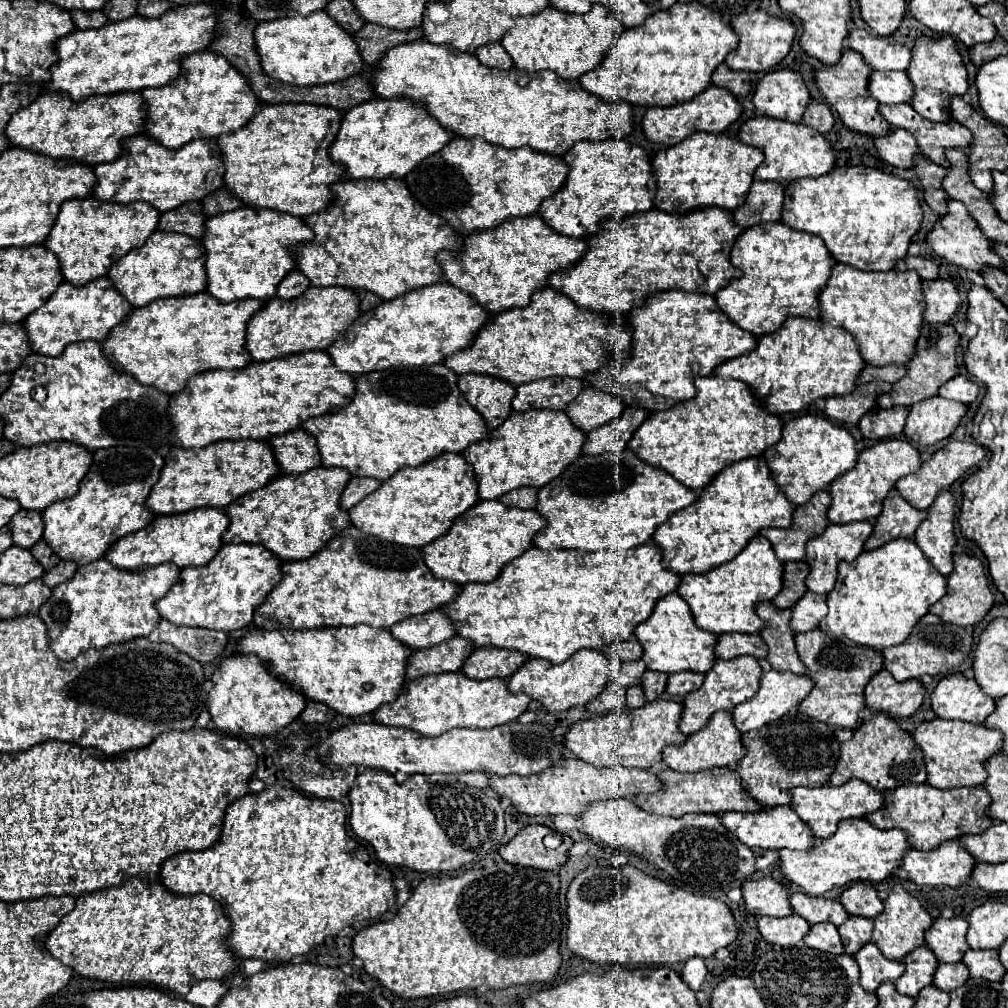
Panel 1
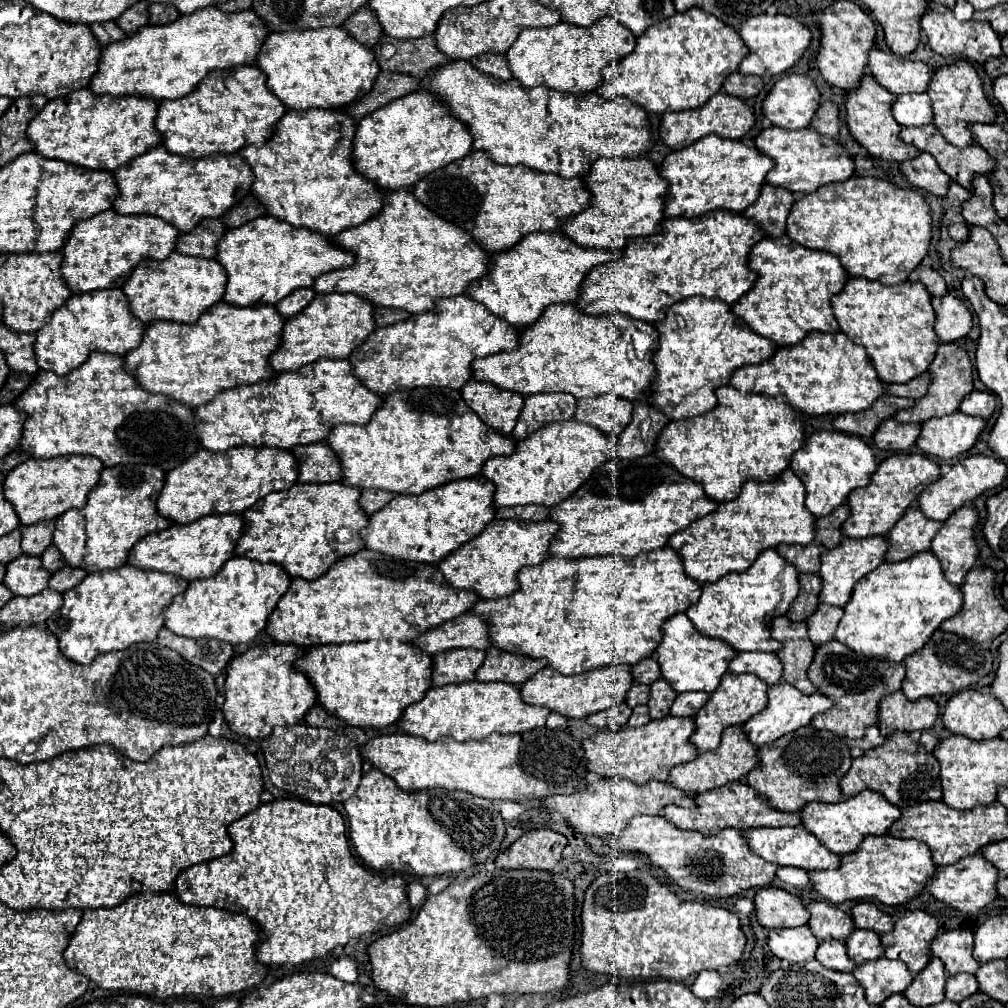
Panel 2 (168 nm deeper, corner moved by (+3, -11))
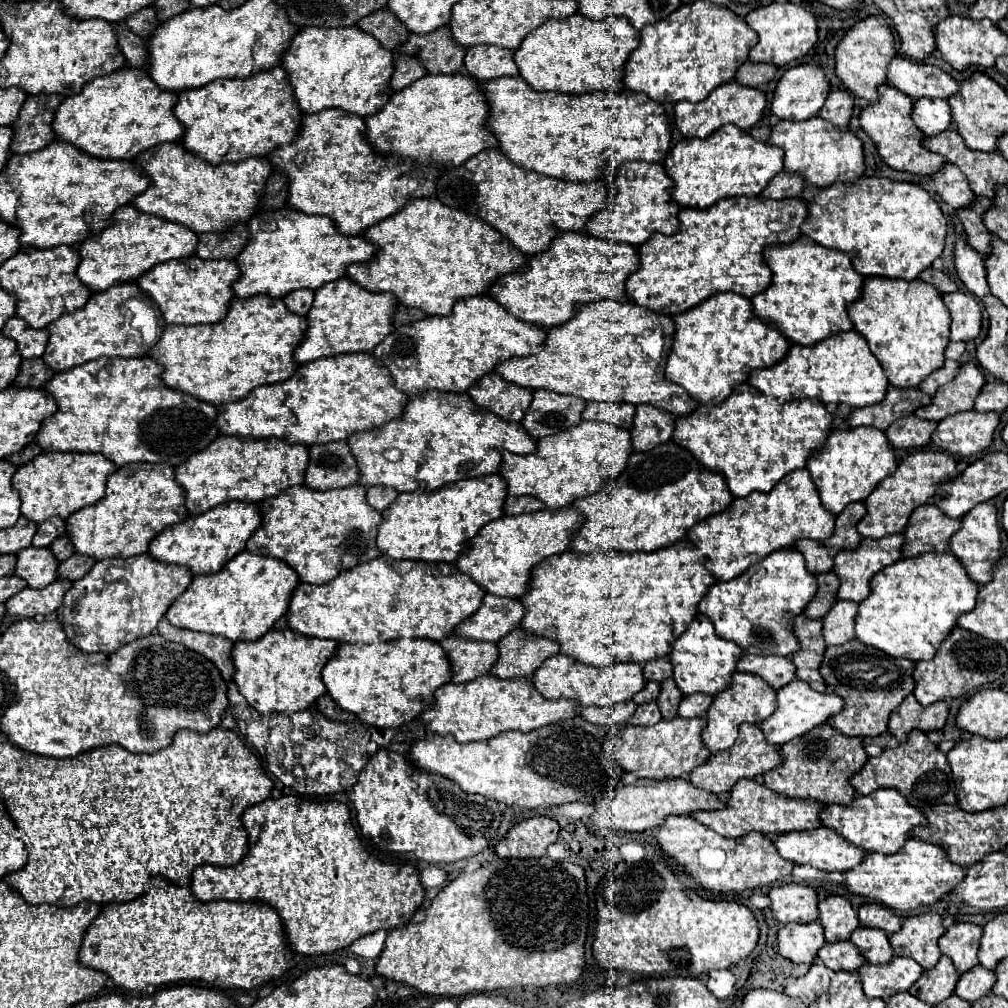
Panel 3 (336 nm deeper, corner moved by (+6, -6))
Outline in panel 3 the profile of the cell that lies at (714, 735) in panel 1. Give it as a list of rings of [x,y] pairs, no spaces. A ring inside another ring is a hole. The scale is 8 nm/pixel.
[[[744,723],[744,725],[740,725],[740,735],[738,735],[736,743],[734,743],[728,751],[716,753],[716,755],[712,755],[712,757],[708,759],[708,763],[696,767],[696,769],[688,775],[688,779],[690,779],[696,787],[700,787],[700,789],[704,789],[704,791],[712,791],[712,793],[716,793],[718,797],[724,799],[724,797],[728,797],[730,789],[734,787],[734,783],[736,783],[738,779],[754,779],[754,777],[764,775],[764,773],[768,773],[770,769],[774,769],[774,767],[778,767],[778,765],[782,765],[782,763],[784,763],[784,761],[782,761],[782,757],[780,757],[780,751],[776,751],[776,747],[766,741],[762,729],[760,729],[758,725]]]

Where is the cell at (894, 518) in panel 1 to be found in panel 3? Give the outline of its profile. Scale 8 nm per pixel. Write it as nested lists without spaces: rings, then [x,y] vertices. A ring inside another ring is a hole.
[[[922,505],[912,513],[912,519],[904,531],[906,543],[902,547],[902,557],[912,559],[930,551],[946,553],[948,539],[960,529],[958,519],[950,519],[936,505]]]

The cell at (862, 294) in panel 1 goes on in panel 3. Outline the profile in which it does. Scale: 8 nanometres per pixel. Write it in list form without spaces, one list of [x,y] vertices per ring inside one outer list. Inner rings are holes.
[[[866,277],[862,297],[848,305],[854,329],[868,341],[870,351],[882,363],[890,385],[916,387],[930,373],[944,365],[944,351],[950,343],[950,311],[940,291],[920,279],[902,281]]]

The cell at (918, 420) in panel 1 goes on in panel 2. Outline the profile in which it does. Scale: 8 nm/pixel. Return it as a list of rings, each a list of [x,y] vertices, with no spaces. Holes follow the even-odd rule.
[[[953,412],[941,418],[925,420],[915,446],[935,458],[955,458],[967,452],[985,426],[983,418],[975,418],[963,412]]]

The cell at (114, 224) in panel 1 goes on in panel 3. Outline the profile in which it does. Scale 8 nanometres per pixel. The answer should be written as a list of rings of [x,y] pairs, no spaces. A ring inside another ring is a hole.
[[[126,205],[114,213],[114,225],[110,225],[96,237],[88,237],[80,245],[82,261],[76,275],[92,291],[106,291],[116,283],[136,281],[158,263],[194,255],[196,245],[198,235],[188,227],[160,219],[156,215],[146,215],[132,205]]]

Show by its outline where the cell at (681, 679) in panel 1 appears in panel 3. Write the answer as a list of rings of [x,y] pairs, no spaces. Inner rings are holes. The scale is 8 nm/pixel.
[[[688,695],[682,699],[680,703],[680,717],[700,717],[700,715],[706,715],[708,707],[712,705],[712,695]]]

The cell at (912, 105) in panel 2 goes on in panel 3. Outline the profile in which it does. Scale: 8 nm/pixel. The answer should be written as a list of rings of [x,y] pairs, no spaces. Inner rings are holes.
[[[916,99],[912,119],[926,135],[940,135],[954,127],[950,105],[940,99]]]

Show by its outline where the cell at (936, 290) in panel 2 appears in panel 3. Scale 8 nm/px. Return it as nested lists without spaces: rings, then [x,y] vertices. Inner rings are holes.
[[[926,269],[922,275],[920,275],[920,279],[922,281],[926,281],[926,283],[932,283],[938,291],[942,291],[942,293],[954,293],[954,291],[958,291],[958,287],[956,287],[956,283],[946,275],[946,273],[942,273],[942,271],[938,271],[938,269]]]

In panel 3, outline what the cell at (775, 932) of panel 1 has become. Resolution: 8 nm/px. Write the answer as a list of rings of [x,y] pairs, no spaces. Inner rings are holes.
[[[818,921],[814,923],[788,923],[778,931],[780,955],[792,963],[812,965],[818,949],[826,943],[824,929]]]

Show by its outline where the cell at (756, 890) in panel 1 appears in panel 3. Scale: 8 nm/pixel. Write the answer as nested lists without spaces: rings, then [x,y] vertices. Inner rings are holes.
[[[786,883],[770,889],[772,911],[780,925],[818,921],[818,891],[814,885]]]

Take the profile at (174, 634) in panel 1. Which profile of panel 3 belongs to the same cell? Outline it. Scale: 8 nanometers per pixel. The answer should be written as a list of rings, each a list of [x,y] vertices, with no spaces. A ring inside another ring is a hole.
[[[166,617],[160,619],[158,623],[158,633],[172,643],[180,643],[188,649],[200,651],[200,655],[212,659],[212,663],[216,663],[216,667],[220,669],[222,677],[226,681],[232,681],[234,675],[234,663],[232,663],[232,641],[222,637],[222,635],[210,635],[210,633],[196,633],[190,629],[180,629],[174,627]]]

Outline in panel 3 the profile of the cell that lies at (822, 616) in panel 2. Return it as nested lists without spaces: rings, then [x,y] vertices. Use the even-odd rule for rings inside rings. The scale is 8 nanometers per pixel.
[[[838,601],[822,619],[826,643],[842,645],[846,641],[856,639],[856,633],[854,633],[856,615],[858,615],[858,605],[854,601]]]

